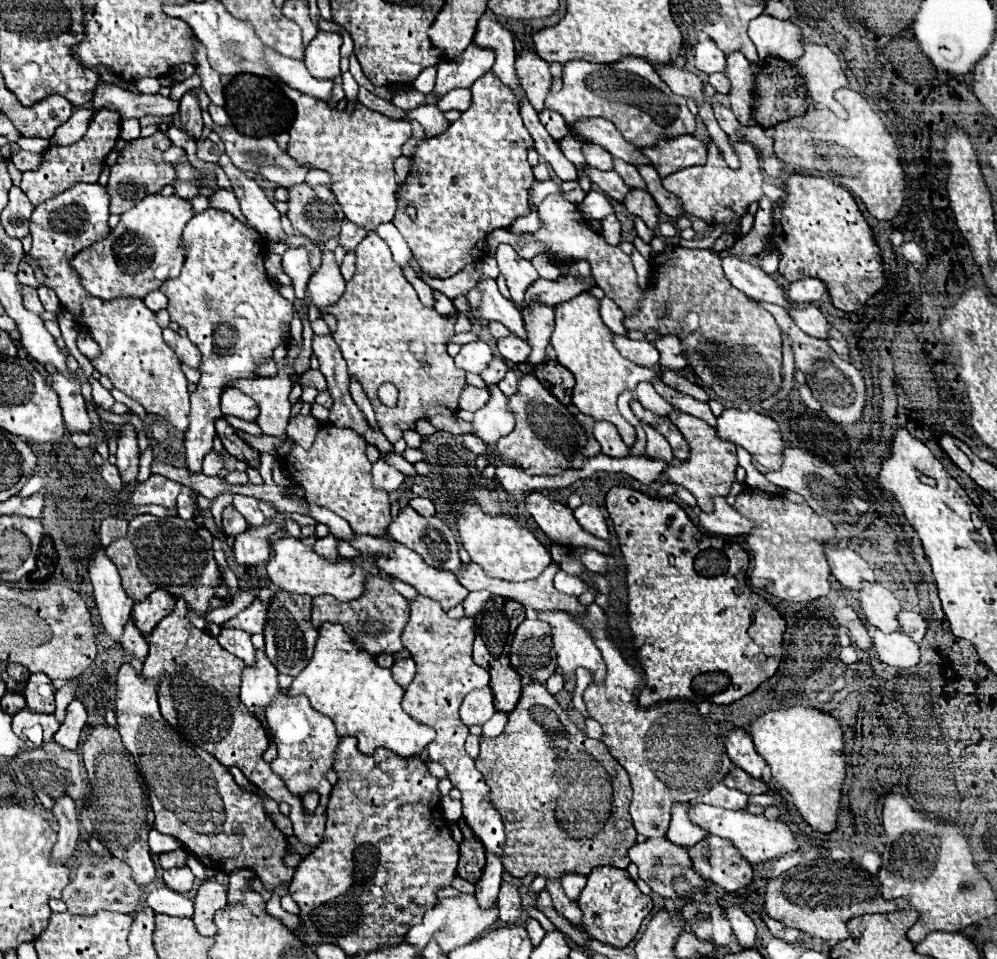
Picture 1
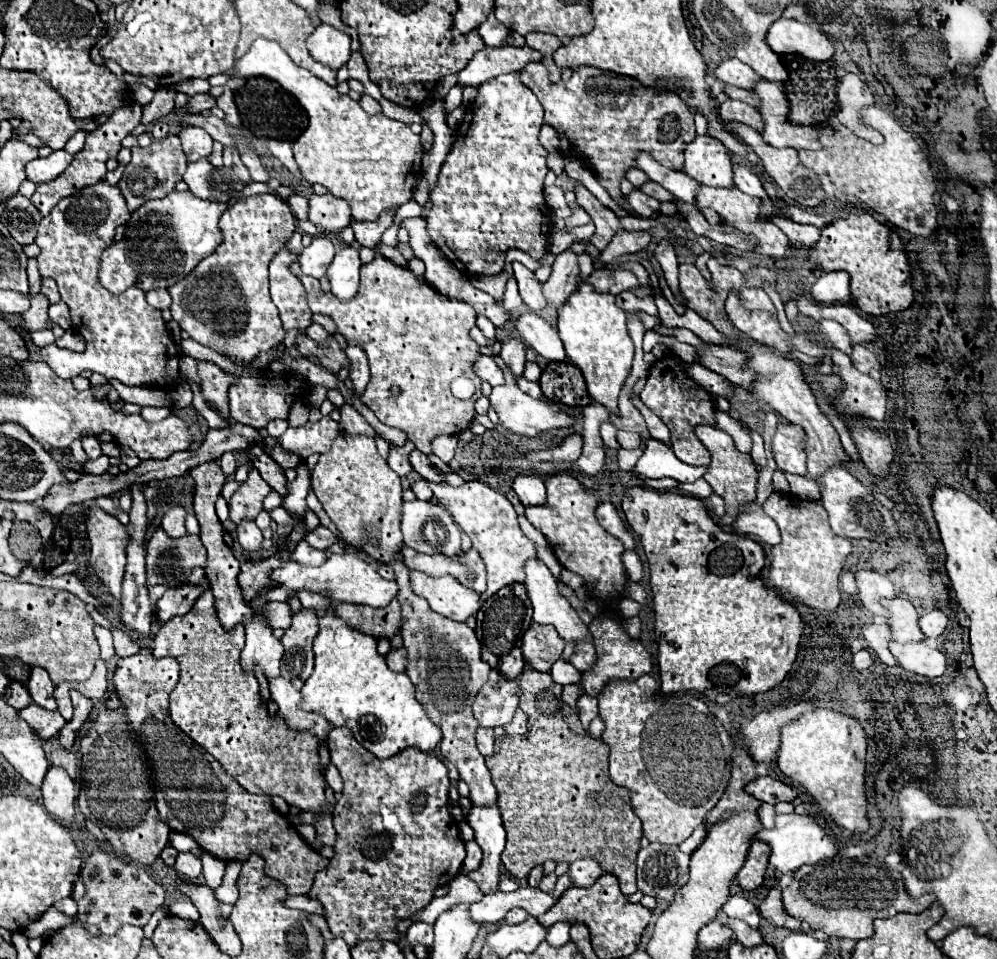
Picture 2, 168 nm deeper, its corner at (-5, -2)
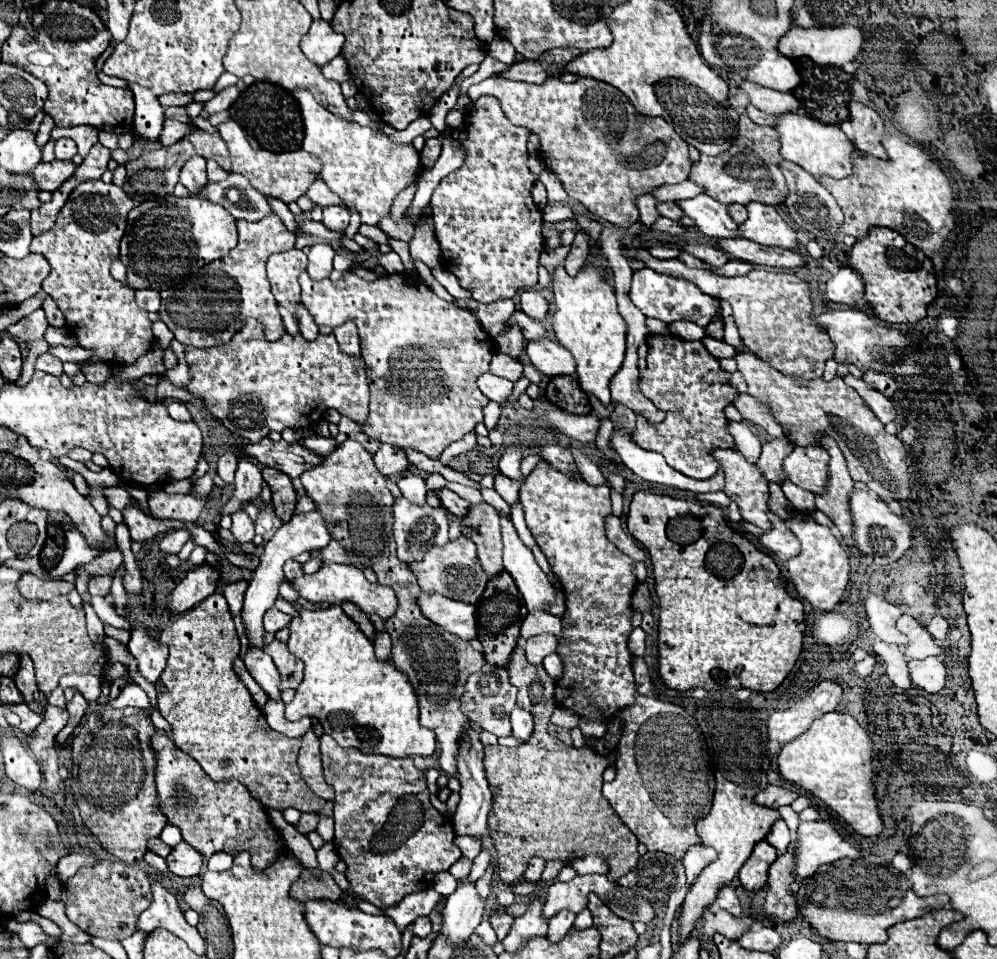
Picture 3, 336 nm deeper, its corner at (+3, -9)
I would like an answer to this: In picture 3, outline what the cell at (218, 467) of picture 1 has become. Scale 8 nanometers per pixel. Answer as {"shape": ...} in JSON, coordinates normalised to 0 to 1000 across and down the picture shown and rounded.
{"shape":[[[225,471],[221,478],[219,478],[219,496],[227,503],[227,505],[233,505],[235,503],[235,492],[239,488],[239,475],[237,471]]]}

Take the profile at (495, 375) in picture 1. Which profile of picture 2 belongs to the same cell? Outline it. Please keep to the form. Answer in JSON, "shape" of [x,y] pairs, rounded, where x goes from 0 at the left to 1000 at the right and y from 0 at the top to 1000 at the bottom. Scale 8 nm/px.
{"shape":[[[506,351],[504,353],[504,366],[502,372],[506,374],[506,379],[510,381],[514,391],[524,391],[526,387],[526,379],[528,379],[528,370],[526,370],[526,358],[520,351]]]}

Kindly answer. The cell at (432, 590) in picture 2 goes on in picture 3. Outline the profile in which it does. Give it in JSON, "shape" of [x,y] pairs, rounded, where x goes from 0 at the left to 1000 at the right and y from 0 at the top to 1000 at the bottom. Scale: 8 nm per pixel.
{"shape":[[[423,617],[419,628],[425,642],[431,649],[443,653],[447,659],[453,659],[463,667],[477,665],[477,642],[475,642],[477,634],[473,630],[465,630],[441,619],[427,617]]]}

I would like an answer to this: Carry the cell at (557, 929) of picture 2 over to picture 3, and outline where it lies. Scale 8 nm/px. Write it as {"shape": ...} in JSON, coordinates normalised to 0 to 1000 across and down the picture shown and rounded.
{"shape":[[[562,949],[558,955],[554,955],[552,957],[552,968],[550,968],[550,980],[552,982],[562,982],[570,974],[570,970],[574,968],[576,957],[578,957],[578,953],[574,953],[572,949]]]}

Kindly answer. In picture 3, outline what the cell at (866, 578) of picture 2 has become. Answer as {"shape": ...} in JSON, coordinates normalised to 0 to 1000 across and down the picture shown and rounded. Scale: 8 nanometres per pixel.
{"shape":[[[877,619],[871,621],[867,630],[869,630],[869,640],[873,647],[873,653],[885,669],[903,672],[903,674],[911,672],[911,665],[907,665],[903,661],[903,657],[899,657],[899,647],[905,642],[901,632],[893,630],[885,621],[877,621]]]}

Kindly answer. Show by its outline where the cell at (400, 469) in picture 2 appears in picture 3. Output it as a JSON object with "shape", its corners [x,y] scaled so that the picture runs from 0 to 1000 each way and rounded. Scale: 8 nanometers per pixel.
{"shape":[[[383,463],[381,469],[375,473],[375,484],[385,496],[395,496],[403,494],[409,488],[409,478],[403,467]]]}

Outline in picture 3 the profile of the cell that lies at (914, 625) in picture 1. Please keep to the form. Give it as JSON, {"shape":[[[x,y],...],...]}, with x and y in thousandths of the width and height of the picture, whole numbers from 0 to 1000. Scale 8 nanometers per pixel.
{"shape":[[[937,642],[935,644],[935,649],[929,653],[931,655],[931,659],[939,665],[939,667],[947,667],[949,665],[949,661],[951,661],[951,649],[949,649],[949,644],[945,644],[945,642]]]}

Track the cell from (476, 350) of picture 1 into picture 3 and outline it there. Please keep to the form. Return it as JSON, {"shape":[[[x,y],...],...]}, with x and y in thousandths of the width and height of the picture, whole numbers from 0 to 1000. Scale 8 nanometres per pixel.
{"shape":[[[483,390],[479,394],[479,405],[491,417],[495,417],[499,421],[506,421],[514,411],[516,400],[512,396],[508,396],[508,394],[502,394],[502,392],[495,392],[495,390]]]}

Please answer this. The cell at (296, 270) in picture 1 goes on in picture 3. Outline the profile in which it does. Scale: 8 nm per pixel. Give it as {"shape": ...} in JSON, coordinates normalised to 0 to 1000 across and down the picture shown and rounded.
{"shape":[[[315,254],[309,265],[309,288],[315,292],[329,290],[333,284],[333,269],[335,261],[331,254]]]}

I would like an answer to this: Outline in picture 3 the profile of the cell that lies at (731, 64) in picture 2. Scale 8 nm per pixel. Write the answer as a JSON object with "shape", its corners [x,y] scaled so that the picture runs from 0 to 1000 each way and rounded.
{"shape":[[[746,86],[744,94],[748,94],[748,98],[752,100],[752,106],[762,113],[764,117],[770,119],[790,119],[790,117],[798,117],[802,113],[802,106],[790,96],[780,96],[780,94],[772,94],[754,86]]]}

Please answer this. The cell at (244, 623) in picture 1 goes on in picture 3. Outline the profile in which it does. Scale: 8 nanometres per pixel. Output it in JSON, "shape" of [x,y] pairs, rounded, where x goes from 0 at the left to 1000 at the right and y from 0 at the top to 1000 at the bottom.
{"shape":[[[271,634],[267,640],[265,640],[265,655],[267,655],[267,659],[273,659],[273,661],[277,661],[279,657],[283,657],[283,655],[287,655],[289,651],[291,651],[291,642],[287,642],[287,640],[283,640],[279,634]]]}

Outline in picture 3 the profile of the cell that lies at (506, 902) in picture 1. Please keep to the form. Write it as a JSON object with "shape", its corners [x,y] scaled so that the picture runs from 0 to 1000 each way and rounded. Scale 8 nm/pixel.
{"shape":[[[502,945],[497,951],[493,951],[493,955],[491,955],[491,964],[493,964],[493,968],[495,968],[495,972],[497,972],[497,976],[499,976],[502,982],[504,982],[506,976],[510,974],[514,961],[516,961],[516,955],[510,953],[504,945]]]}

